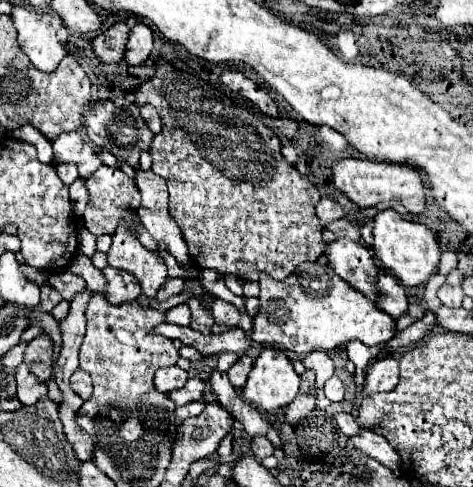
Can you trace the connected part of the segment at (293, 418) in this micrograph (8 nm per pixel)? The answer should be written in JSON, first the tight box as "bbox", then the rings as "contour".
{"bbox":[285,392,315,424],"contour":[[[299,392],[297,398],[285,408],[285,420],[289,424],[297,424],[301,418],[305,418],[315,408],[315,394],[303,394]]]}

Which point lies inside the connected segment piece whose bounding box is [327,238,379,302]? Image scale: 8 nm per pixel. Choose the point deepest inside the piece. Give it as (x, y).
(351, 260)

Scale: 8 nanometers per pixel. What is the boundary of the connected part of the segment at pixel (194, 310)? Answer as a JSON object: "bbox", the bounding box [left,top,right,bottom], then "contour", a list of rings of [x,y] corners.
{"bbox":[187,298,215,334],"contour":[[[191,298],[187,302],[187,306],[191,308],[191,328],[195,328],[195,330],[199,330],[203,334],[209,334],[211,332],[211,326],[215,324],[209,308],[203,308],[203,304],[197,302],[195,298]]]}

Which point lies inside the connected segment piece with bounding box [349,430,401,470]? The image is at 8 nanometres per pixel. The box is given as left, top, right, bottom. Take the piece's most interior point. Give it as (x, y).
(368, 442)

